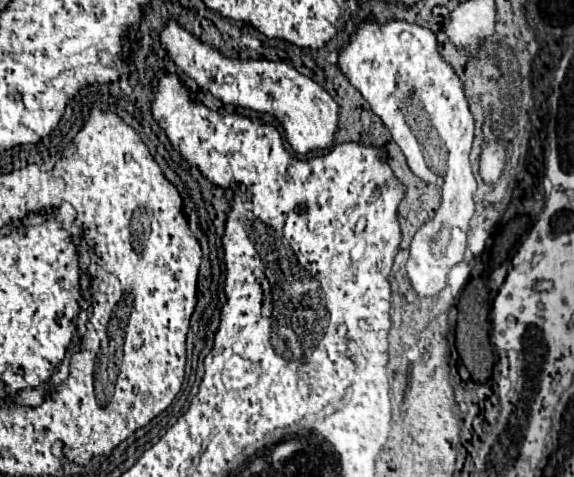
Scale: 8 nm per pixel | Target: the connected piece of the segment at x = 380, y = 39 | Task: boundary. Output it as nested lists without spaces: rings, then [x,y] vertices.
[[[397,20],[387,24],[375,24],[375,22],[361,24],[357,34],[339,54],[337,64],[343,70],[343,74],[351,80],[351,84],[361,92],[361,96],[371,104],[371,110],[389,128],[393,140],[403,150],[409,168],[427,182],[445,184],[445,188],[441,188],[443,190],[441,208],[437,210],[433,220],[427,222],[423,228],[419,228],[419,232],[415,234],[411,242],[409,262],[407,262],[407,274],[413,290],[421,298],[431,298],[445,288],[447,274],[453,268],[453,264],[459,264],[463,260],[469,220],[475,214],[473,192],[477,190],[477,182],[469,164],[469,150],[473,142],[473,116],[467,108],[467,98],[463,94],[461,82],[455,76],[453,68],[441,58],[435,34],[429,28],[421,28],[421,26],[397,22]]]

